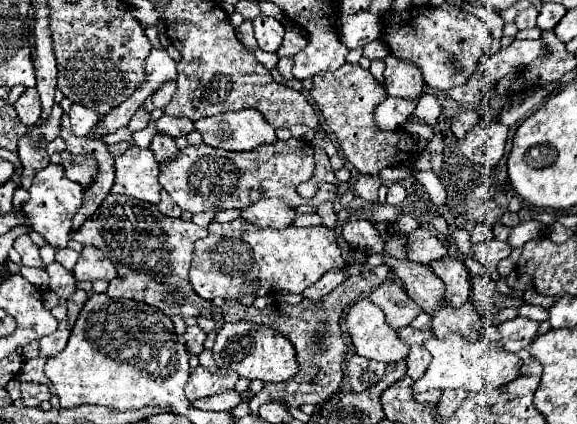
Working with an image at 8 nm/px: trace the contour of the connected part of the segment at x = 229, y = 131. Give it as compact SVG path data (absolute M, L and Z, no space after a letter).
M252 108L202 118L194 122L194 128L202 134L204 144L230 152L248 152L276 140L274 128Z

